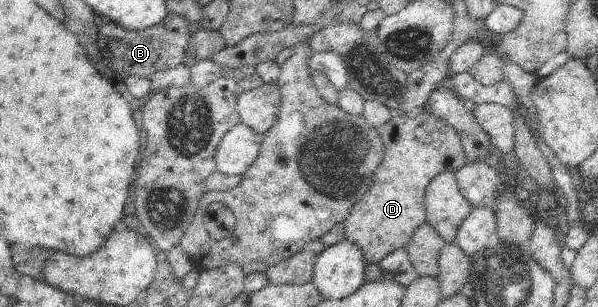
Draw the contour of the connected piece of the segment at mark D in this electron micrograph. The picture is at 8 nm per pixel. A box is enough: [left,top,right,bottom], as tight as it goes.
[343,111,467,265]

